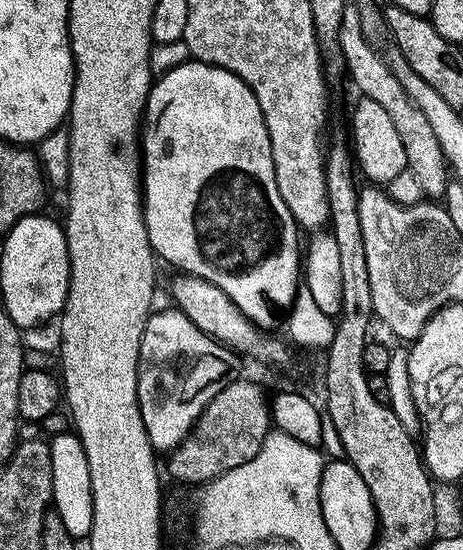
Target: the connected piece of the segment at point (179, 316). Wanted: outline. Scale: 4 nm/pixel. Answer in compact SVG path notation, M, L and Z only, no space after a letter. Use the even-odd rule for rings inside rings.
M170 308L153 313L148 320L148 327L142 336L142 348L140 349L140 371L138 372L138 400L142 420L146 424L146 432L150 436L150 444L157 452L171 452L177 450L187 440L196 421L206 412L208 405L221 391L219 385L212 382L203 382L202 379L216 366L216 349L218 343L208 337L187 318L180 309ZM184 390L189 390L188 398L192 402L184 402Z

